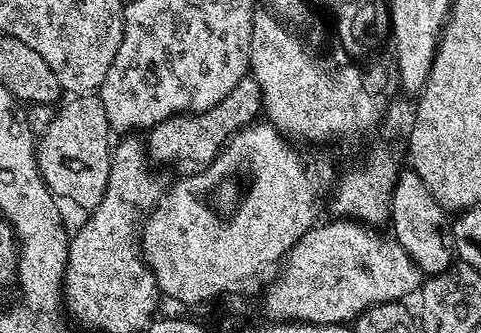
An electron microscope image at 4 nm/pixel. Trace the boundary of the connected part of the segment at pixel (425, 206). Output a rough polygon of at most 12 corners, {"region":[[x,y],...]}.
{"region":[[409,167],[390,232],[424,275],[456,260],[452,222]]}

